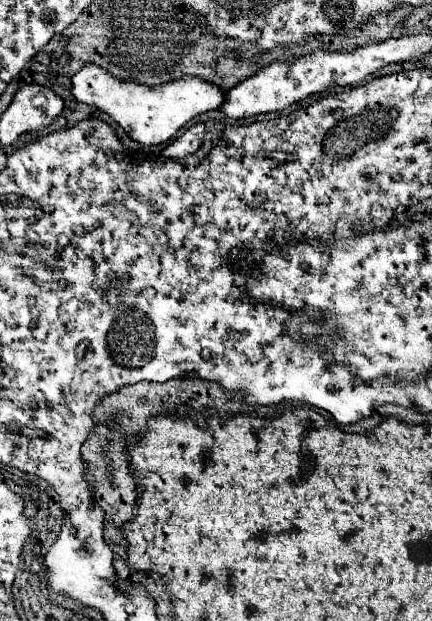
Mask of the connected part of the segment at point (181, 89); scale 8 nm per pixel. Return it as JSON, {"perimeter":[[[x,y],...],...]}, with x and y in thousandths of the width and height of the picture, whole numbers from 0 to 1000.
{"perimeter":[[[201,101],[174,124],[169,124],[169,156],[188,166],[220,169],[229,179],[252,182],[313,227],[331,233],[373,233],[387,230],[438,192],[502,176],[516,166],[521,147],[512,140],[493,137],[488,130],[475,130],[456,121],[424,121],[405,130],[340,140],[326,134],[280,130],[266,127],[248,111]]]}

